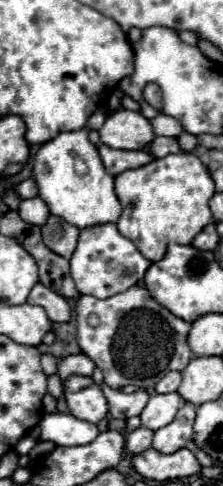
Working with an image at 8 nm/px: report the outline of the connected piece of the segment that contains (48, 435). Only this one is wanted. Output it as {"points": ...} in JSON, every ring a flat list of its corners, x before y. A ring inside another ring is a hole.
{"points":[[70,413,44,415,40,421,40,429,42,429,42,433,40,433,42,441,52,441,62,447,88,445,100,433,96,425,92,425,88,421,80,421]]}

